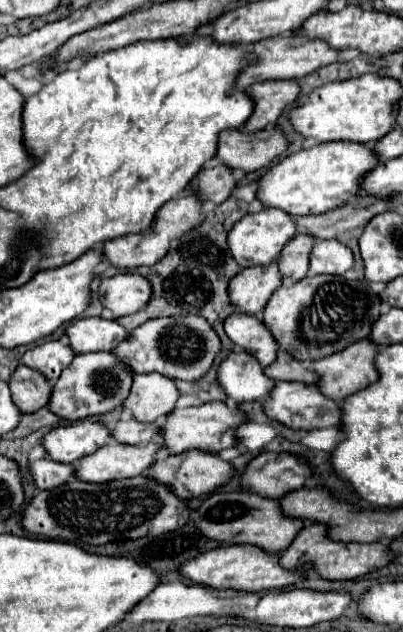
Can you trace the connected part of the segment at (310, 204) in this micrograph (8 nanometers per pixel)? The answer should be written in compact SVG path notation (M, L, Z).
M330 141L312 149L302 149L276 163L260 181L256 197L266 207L278 207L294 217L318 215L348 203L358 195L360 179L380 163L380 157L362 143Z

